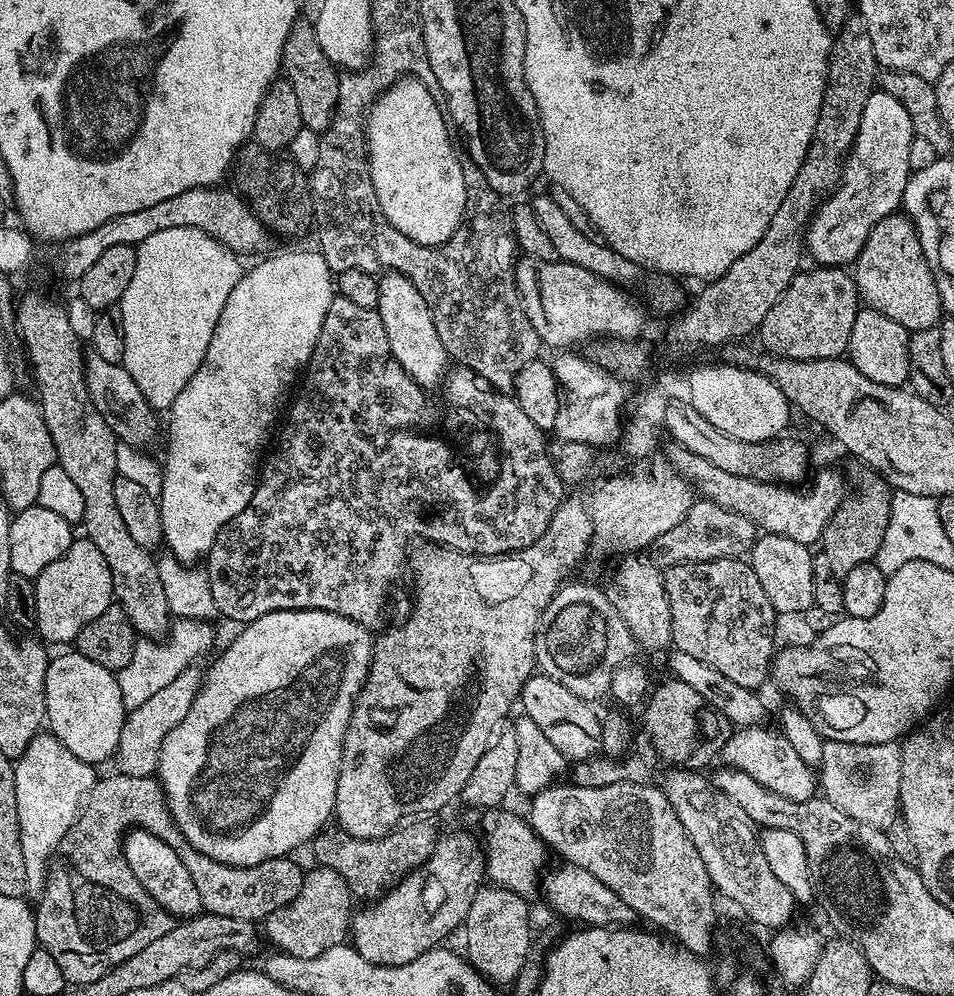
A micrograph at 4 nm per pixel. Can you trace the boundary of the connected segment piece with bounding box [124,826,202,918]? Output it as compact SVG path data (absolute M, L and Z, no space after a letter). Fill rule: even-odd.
M137 826L130 827L124 834L124 857L138 882L158 902L158 906L166 909L173 918L187 918L189 916L200 915L202 909L199 902L197 887L194 886L193 879L190 878L189 871L177 854L162 842L161 838L156 838L146 829Z

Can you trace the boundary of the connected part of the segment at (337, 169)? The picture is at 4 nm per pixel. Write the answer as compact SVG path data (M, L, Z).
M356 104L343 105L342 110L337 111L329 126L320 137L320 149L318 150L318 166L314 166L314 170L310 173L310 183L312 185L312 198L314 204L314 220L320 224L320 245L318 251L320 255L326 258L326 266L330 266L330 270L334 274L340 273L342 270L354 270L355 268L368 268L377 260L381 264L381 269L391 270L393 272L401 272L406 278L410 278L414 282L414 286L418 286L418 290L424 294L426 302L432 305L432 317L436 323L438 330L438 338L442 338L442 346L448 351L449 357L457 365L474 370L477 376L486 378L486 382L490 382L499 392L511 393L514 388L514 381L518 370L522 370L522 366L526 362L537 359L541 355L542 345L538 334L534 330L534 326L530 326L530 322L526 318L524 308L520 304L520 296L516 292L516 261L518 259L518 249L516 240L512 236L512 214L511 207L506 206L505 197L498 195L492 187L486 182L486 176L478 170L476 164L468 162L463 165L464 182L467 188L467 205L466 212L460 224L460 228L454 232L453 236L439 247L428 247L419 245L418 242L411 241L405 234L399 233L398 230L390 224L383 216L382 210L379 208L378 198L375 197L374 182L371 181L371 170L368 165L368 149L365 145L365 117L360 116L360 108Z

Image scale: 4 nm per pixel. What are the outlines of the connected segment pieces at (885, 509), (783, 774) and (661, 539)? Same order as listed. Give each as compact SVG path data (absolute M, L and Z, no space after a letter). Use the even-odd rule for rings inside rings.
M861 471L856 480L856 489L849 491L840 504L839 510L832 516L832 521L824 528L822 550L830 561L834 574L843 577L854 570L854 566L862 566L875 561L878 546L882 546L882 538L886 534L886 526L890 522L893 489L880 475L871 471Z
M768 726L737 727L726 742L722 760L727 767L742 770L746 774L750 774L750 778L754 778L754 782L762 782L762 786L766 786L772 792L782 794L782 798L790 798L794 802L806 802L817 795L818 776L814 771L813 765L807 764L801 758L798 758L797 751L790 746L790 742L787 741L787 738L780 730L771 732Z
M703 498L693 499L690 510L682 522L672 530L658 534L650 546L650 559L653 564L667 570L679 564L697 564L711 560L734 560L744 558L751 553L752 545L758 539L758 529L750 518L718 506Z

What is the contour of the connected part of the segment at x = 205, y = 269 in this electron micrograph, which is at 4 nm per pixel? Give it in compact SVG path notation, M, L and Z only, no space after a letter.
M170 226L170 230L158 230L135 245L135 250L134 274L118 305L124 331L123 365L130 378L138 382L138 390L142 390L146 402L157 410L167 410L172 407L174 398L182 394L186 382L194 378L198 366L202 366L202 358L206 358L210 338L214 338L214 326L218 326L222 306L226 306L230 290L238 286L242 267L236 261L239 259L235 253L194 226Z

